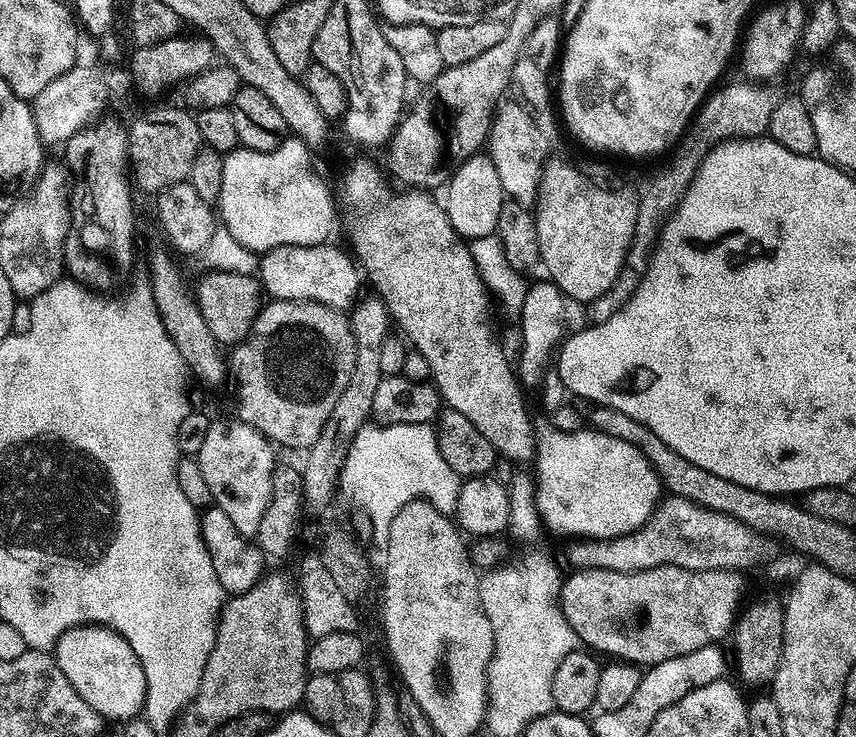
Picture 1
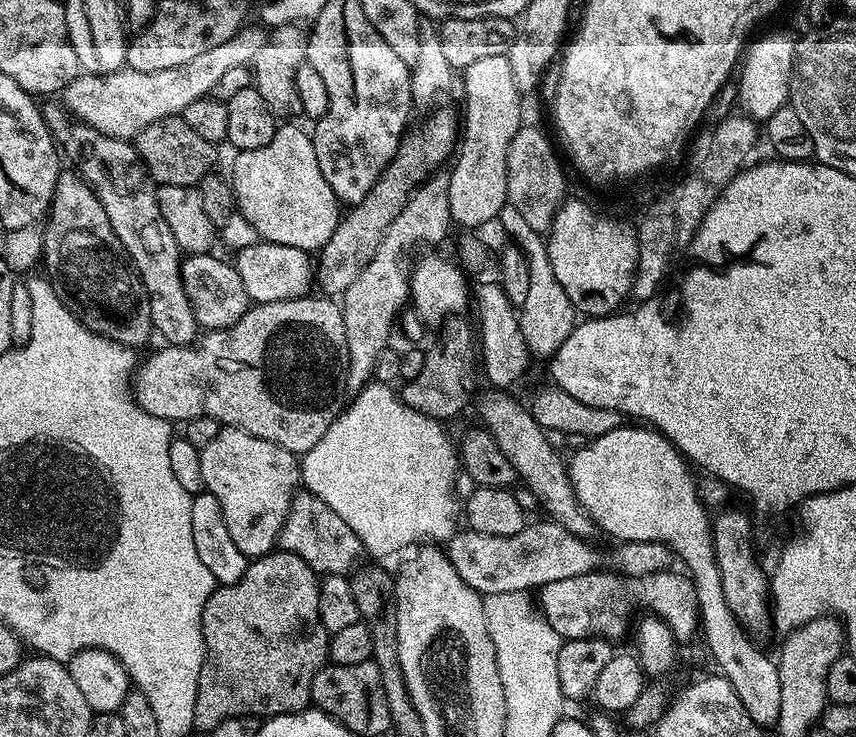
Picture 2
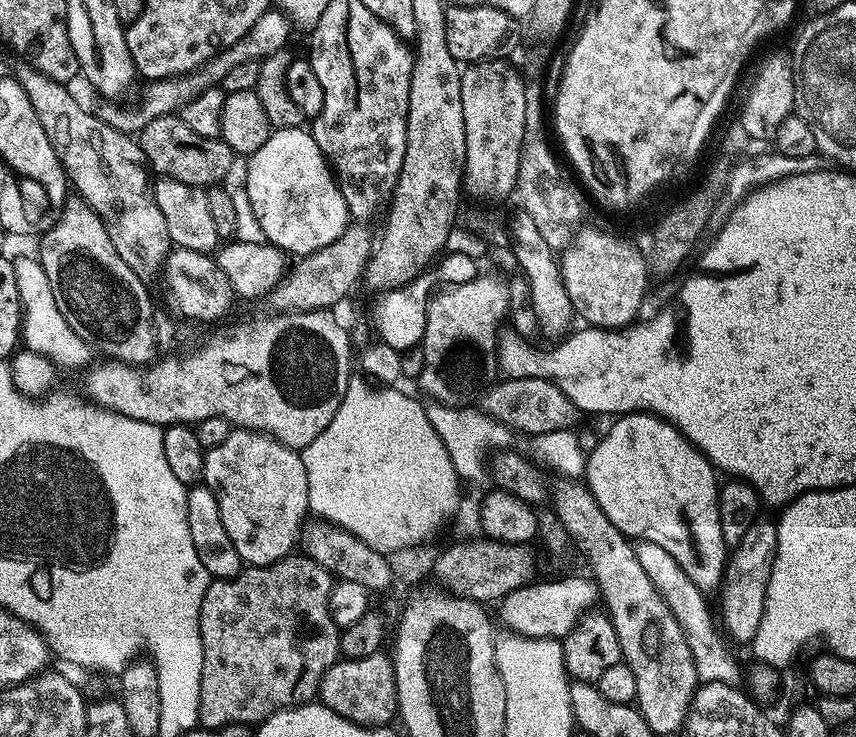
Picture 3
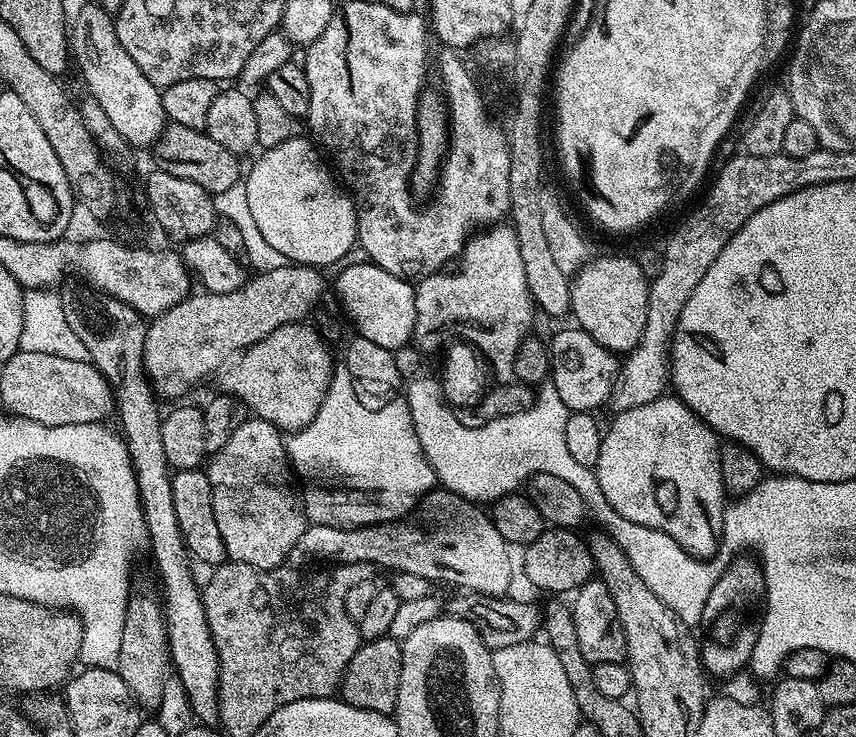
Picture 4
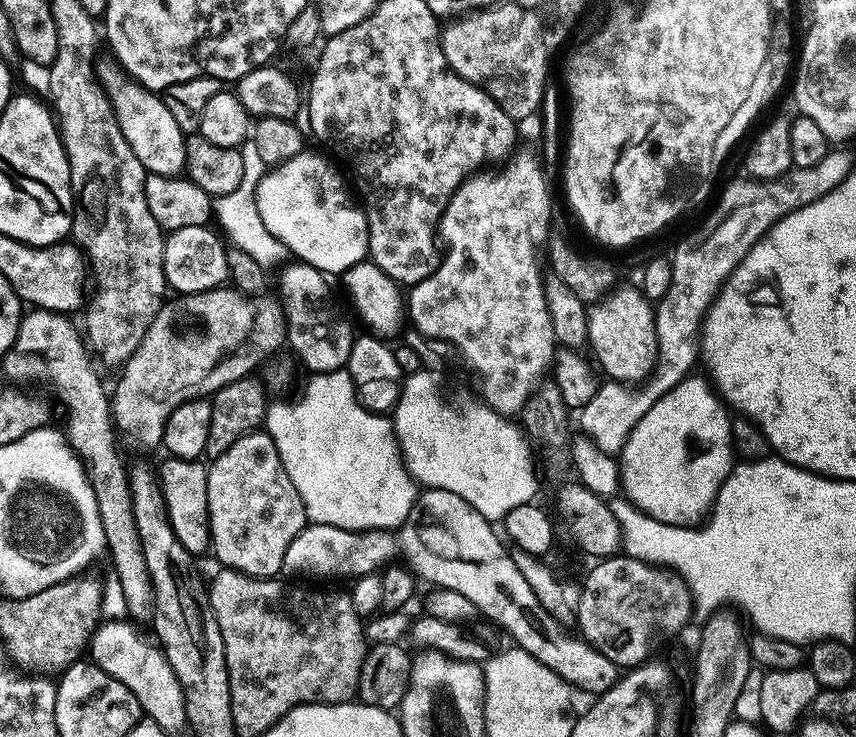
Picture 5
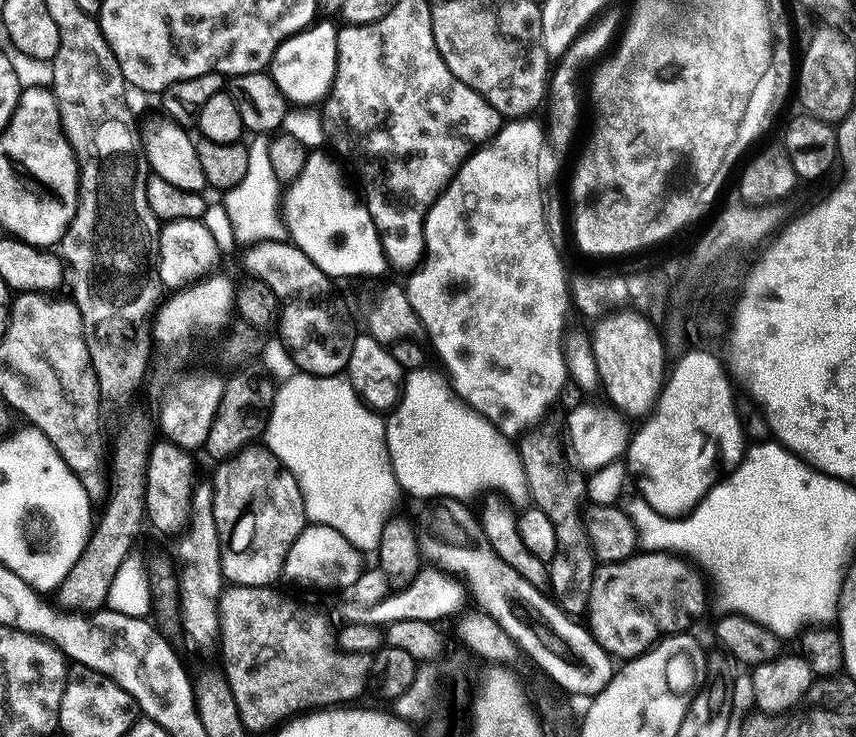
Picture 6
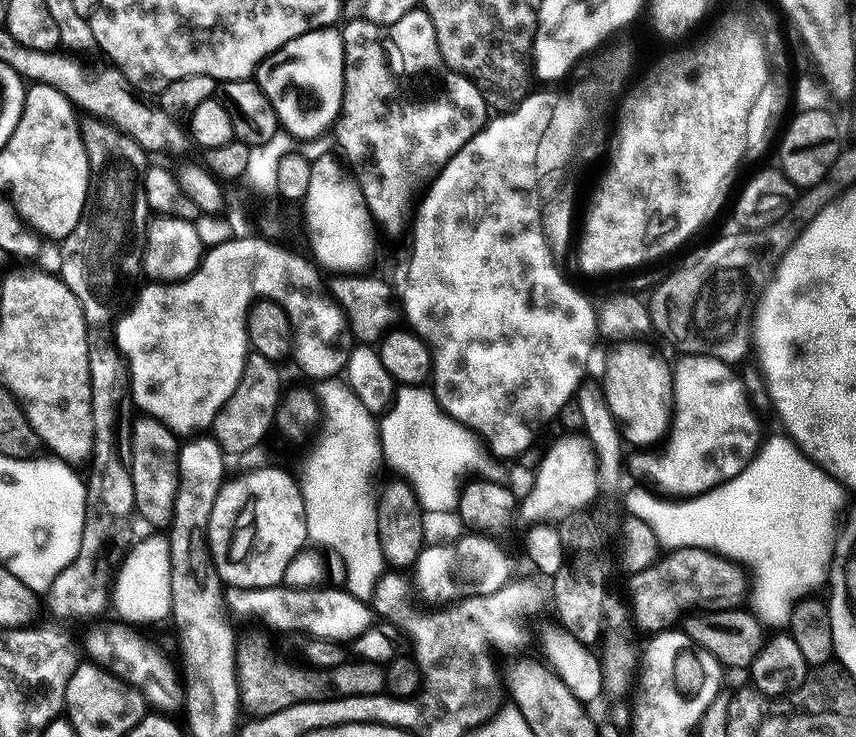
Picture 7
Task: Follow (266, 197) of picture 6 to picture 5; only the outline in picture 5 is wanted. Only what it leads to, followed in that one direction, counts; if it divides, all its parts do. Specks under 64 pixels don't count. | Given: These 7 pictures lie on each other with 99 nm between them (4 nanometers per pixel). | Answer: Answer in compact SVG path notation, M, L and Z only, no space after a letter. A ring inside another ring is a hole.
M250 138L240 145L239 150L242 154L242 182L238 182L238 187L230 190L230 194L215 197L215 223L220 223L219 231L226 237L227 243L238 250L246 250L246 254L250 254L250 258L254 258L258 266L266 270L283 269L290 260L288 248L282 242L278 242L278 238L270 234L270 230L266 230L266 222L262 222L262 214L258 214L256 205L256 187L264 176L266 166L262 162L262 157L256 156L258 148L252 148Z

